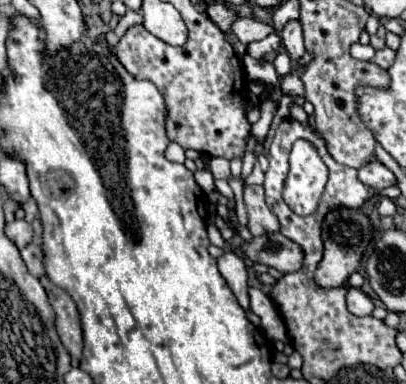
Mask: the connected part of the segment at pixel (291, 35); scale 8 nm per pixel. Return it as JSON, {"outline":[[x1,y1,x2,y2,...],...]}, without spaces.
{"outline":[[289,22,285,26,285,30,281,32,281,38,283,38,283,48,289,52,289,58,291,58,291,70,293,72,303,72,305,68,299,66,299,60,305,54,301,24,299,22]]}

